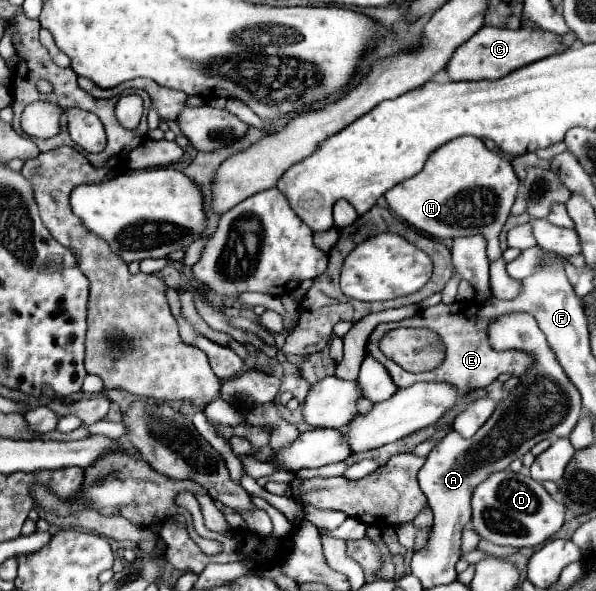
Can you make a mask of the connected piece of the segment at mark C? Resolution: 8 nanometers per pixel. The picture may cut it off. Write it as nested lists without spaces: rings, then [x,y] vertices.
[[[481,27],[471,39],[467,39],[465,43],[461,43],[453,57],[449,59],[447,67],[445,67],[445,75],[449,77],[449,81],[479,81],[479,79],[501,79],[507,73],[539,61],[543,57],[561,53],[565,47],[573,45],[575,41],[575,33],[567,33],[567,35],[555,35],[549,31],[527,31],[527,29],[495,29],[495,27]]]

